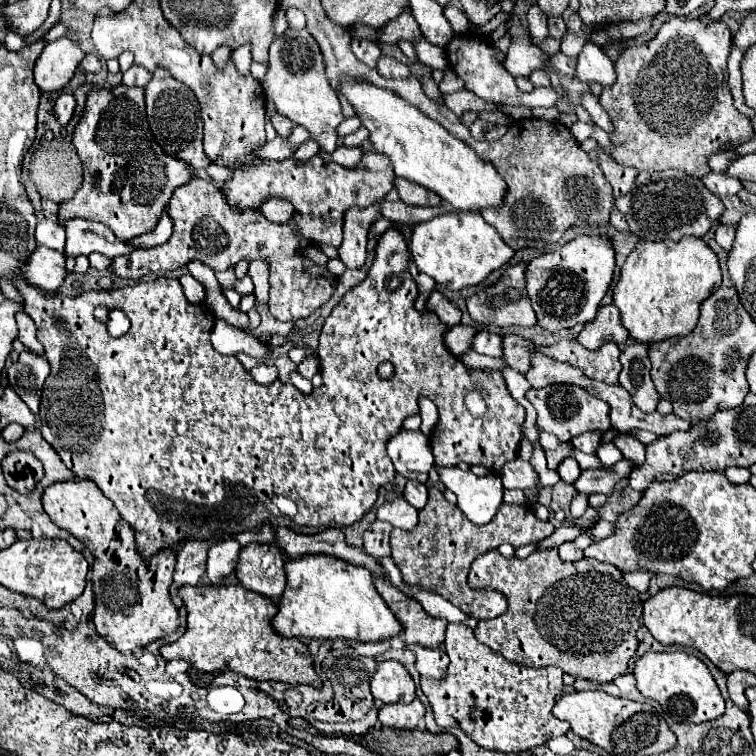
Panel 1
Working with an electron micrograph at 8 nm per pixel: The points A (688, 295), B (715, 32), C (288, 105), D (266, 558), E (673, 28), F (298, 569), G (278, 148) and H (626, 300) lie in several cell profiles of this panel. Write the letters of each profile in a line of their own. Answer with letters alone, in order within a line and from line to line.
A H
B E
C
D
F
G

